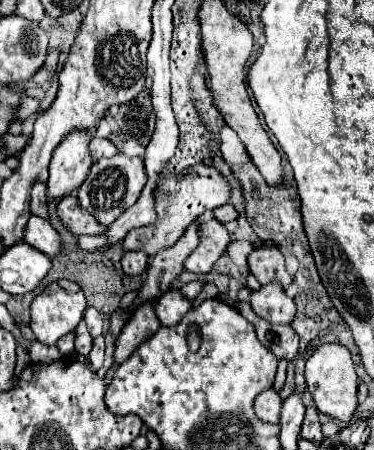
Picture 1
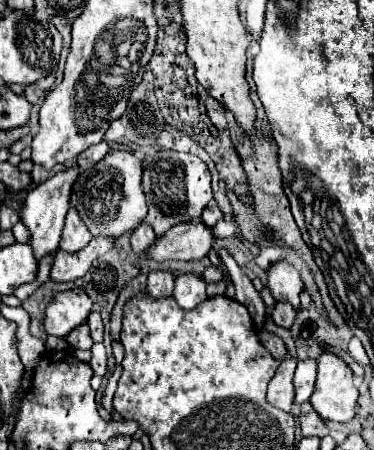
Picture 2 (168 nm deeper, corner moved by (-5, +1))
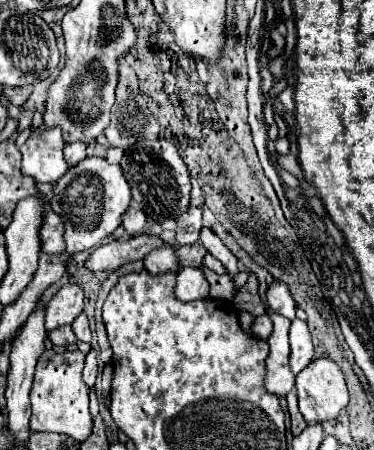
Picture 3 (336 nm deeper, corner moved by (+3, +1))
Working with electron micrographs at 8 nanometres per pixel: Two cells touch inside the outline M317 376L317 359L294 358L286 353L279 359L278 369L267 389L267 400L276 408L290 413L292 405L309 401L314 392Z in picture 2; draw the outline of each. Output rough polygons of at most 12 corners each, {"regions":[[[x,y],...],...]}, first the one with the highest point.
{"regions":[[[286,353],[267,389],[267,400],[290,413],[297,358]],[[317,359],[297,360],[293,376],[295,404],[314,392]]]}

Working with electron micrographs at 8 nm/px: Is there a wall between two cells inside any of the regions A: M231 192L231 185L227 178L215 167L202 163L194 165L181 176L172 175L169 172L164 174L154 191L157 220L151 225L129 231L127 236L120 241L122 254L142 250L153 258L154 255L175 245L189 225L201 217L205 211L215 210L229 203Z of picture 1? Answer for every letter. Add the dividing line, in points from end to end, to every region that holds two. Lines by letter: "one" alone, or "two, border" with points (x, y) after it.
A: one

